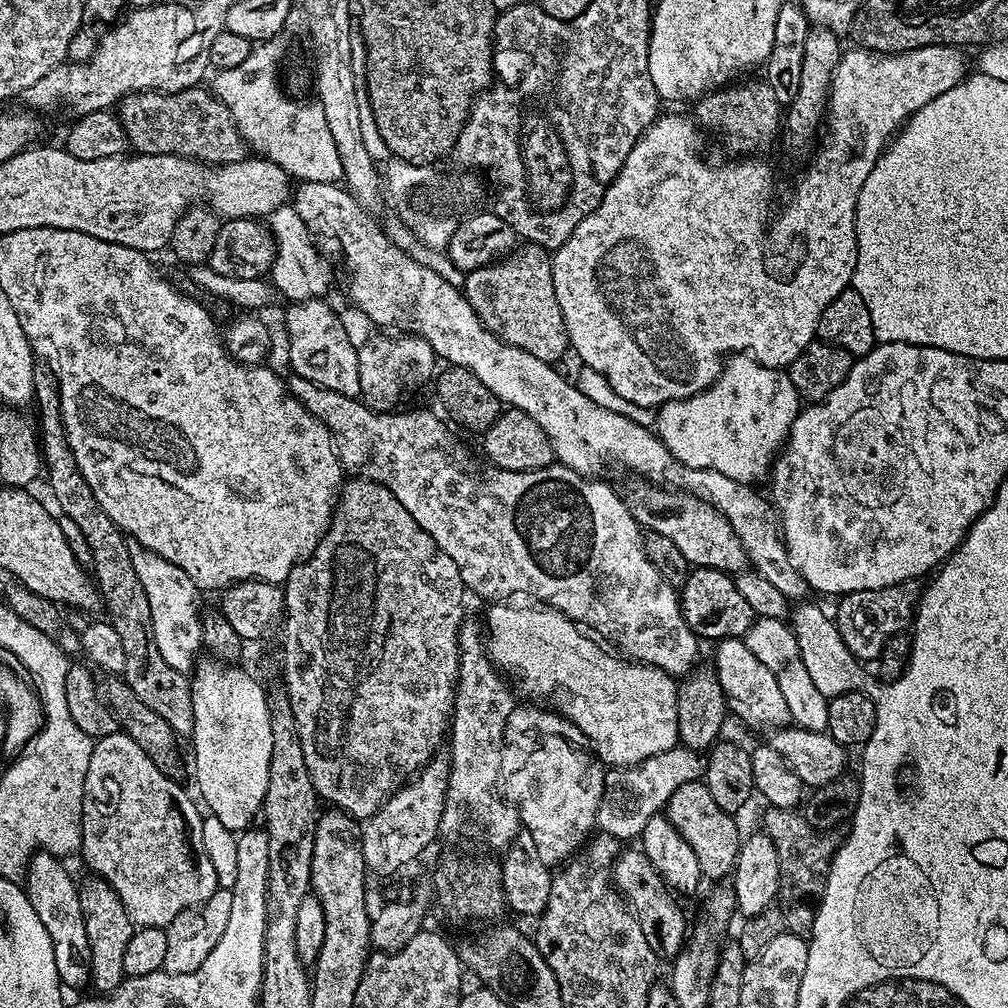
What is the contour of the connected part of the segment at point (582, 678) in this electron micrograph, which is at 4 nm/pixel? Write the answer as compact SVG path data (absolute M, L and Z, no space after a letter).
M496 602L489 607L492 609L488 612L488 628L486 624L487 656L505 677L510 678L518 692L520 687L524 698L543 702L549 709L567 716L571 724L578 726L594 756L596 751L597 758L604 766L630 767L678 744L678 684L673 677L667 676L662 670L651 668L649 664L638 664L613 654L603 643L586 634L585 629L575 620L558 610L547 606L515 608L512 604L515 603Z

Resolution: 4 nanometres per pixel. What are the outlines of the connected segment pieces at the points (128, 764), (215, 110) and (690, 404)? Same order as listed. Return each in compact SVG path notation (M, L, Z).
M118 730L109 736L99 737L92 745L90 754L90 770L86 770L86 782L84 783L84 805L80 815L80 852L88 863L89 873L95 874L99 879L105 880L118 894L122 906L126 906L128 917L133 925L141 928L162 928L167 929L179 916L185 915L189 910L206 903L216 893L217 883L214 874L214 865L206 856L206 850L198 842L188 837L188 819L192 816L192 800L163 772L164 769L153 756L142 750L134 742L133 738L123 730Z
M197 86L195 88L187 88L181 92L131 92L129 96L124 97L118 105L118 115L120 124L124 128L124 133L128 139L128 147L133 153L141 156L181 156L187 160L199 160L202 164L211 164L219 166L221 164L233 164L239 160L245 159L246 156L246 141L243 134L236 129L234 118L230 114L230 110L226 110L223 102L216 97L215 91L204 89L204 86Z
M732 354L727 357L726 363L721 367L719 378L709 388L685 400L675 400L669 404L660 405L655 413L654 431L660 437L660 441L666 446L666 450L670 450L670 454L674 454L674 458L678 458L678 462L682 462L687 468L709 468L718 474L724 474L726 478L737 480L739 484L756 486L759 485L758 482L763 476L765 479L771 473L776 457L779 456L780 449L784 446L784 441L788 439L788 431L791 430L794 418L800 413L801 407L800 395L794 390L794 382L790 382L787 371L762 366L757 360L752 359L747 354Z

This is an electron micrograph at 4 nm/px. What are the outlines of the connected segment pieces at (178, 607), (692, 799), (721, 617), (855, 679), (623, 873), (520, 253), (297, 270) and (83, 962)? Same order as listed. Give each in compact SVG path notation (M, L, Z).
M133 547L132 557L134 570L142 581L142 590L146 590L146 599L150 601L150 618L158 651L162 658L166 658L167 664L174 666L174 670L191 673L201 655L199 652L204 638L202 611L200 612L201 589L197 588L186 570L178 570L178 566L166 562L148 548Z
M700 780L686 781L670 794L666 805L668 821L678 830L678 834L686 840L686 846L694 850L694 858L698 858L701 877L708 876L712 882L718 882L722 876L727 877L736 865L736 855L740 849L742 831L736 825L737 817L731 812L722 810L714 803L713 796L707 786Z
M693 567L688 573L685 584L678 590L680 612L686 618L690 630L701 641L715 642L731 636L743 636L750 630L756 612L750 610L746 598L738 594L736 581L729 573L719 572L716 568Z
M810 600L795 603L790 610L789 623L793 628L799 646L799 659L809 671L810 679L824 697L832 699L844 693L862 693L875 703L882 702L888 691L889 683L882 681L872 671L868 672L856 656L850 654L849 648L842 642L835 621Z
M636 846L625 847L617 856L616 863L612 865L610 875L616 891L627 904L632 917L636 919L638 926L642 926L642 934L646 934L646 942L650 942L650 946L663 955L665 952L666 955L675 957L684 944L684 914L671 900L673 897L670 895L668 885L654 870L644 851Z
M525 243L516 251L505 256L503 260L482 266L478 270L467 273L463 277L462 291L470 306L474 306L474 314L485 326L505 344L516 346L518 350L526 350L526 354L534 354L542 362L555 365L556 360L569 351L568 331L562 318L562 310L558 306L558 294L554 294L554 274L549 253L536 244Z
M285 206L274 210L267 217L266 224L276 241L276 260L270 273L271 287L275 291L277 288L288 302L327 297L328 287L332 284L332 268L327 258L316 249L314 233L306 226L306 222L302 222L295 207Z
M37 852L28 863L26 891L30 906L42 918L50 940L54 942L54 960L58 962L58 974L65 989L88 988L92 974L92 947L86 934L84 907L80 901L80 888L72 881L70 873L64 869L65 861L48 852Z

